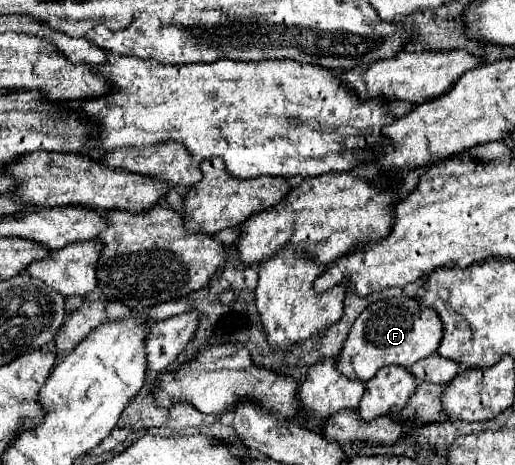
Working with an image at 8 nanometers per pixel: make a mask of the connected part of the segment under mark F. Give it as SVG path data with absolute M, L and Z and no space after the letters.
M414 297L382 299L368 305L358 321L354 321L342 353L336 359L336 369L352 379L368 381L380 367L402 365L410 367L416 361L432 355L442 339L442 323L432 309L422 309Z

